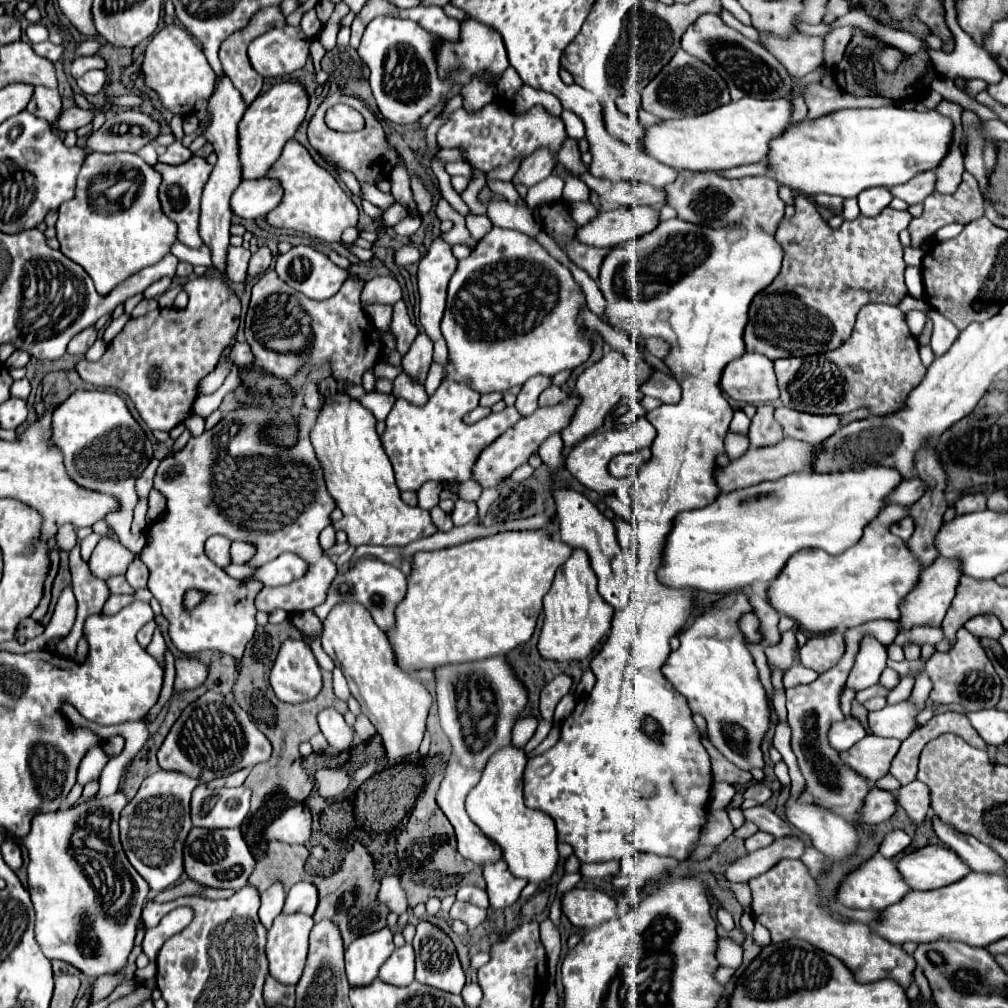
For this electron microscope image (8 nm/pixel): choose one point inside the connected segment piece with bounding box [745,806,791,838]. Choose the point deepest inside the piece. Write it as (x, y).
(766, 820)

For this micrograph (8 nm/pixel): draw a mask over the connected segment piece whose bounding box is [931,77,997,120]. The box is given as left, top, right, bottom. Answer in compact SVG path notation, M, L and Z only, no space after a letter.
M935 78L931 84L931 89L941 94L943 99L958 103L963 109L971 110L975 112L979 118L983 120L991 120L991 118L997 118L989 108L981 106L975 98L969 98L962 90L955 86L953 80Z

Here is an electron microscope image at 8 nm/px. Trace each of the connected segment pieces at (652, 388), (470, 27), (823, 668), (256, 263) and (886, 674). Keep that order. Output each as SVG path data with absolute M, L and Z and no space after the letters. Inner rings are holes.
M653 368L653 374L641 386L641 392L653 398L659 398L663 404L677 404L681 400L681 388L677 380L659 368Z
M467 18L465 22L461 22L461 40L457 44L447 40L441 44L437 52L437 62L439 62L439 72L449 74L455 80L455 84L467 84L471 80L471 74L481 76L489 84L495 84L505 72L505 68L509 66L505 44L499 32L495 32L495 28L485 26L473 18ZM483 72L489 72L489 76L483 76Z
M835 630L835 632L827 632L827 634L809 636L807 644L799 648L799 656L801 656L803 666L823 674L841 660L845 650L843 634L839 630Z
M261 246L261 248L251 256L251 260L249 260L247 276L259 276L261 272L265 272L265 270L269 268L269 264L271 264L271 258L273 258L271 250L265 248L265 246Z
M885 668L883 670L883 674L881 674L881 680L879 680L879 684L883 684L883 686L887 686L887 688L895 688L897 684L899 684L899 674L893 670L893 668Z

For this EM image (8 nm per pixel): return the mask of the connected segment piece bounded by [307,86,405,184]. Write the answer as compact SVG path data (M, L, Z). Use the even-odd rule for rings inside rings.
M331 86L329 88L329 94L325 96L325 100L321 102L321 106L317 108L317 112L313 114L313 118L309 120L309 126L307 126L307 138L309 138L309 144L331 164L335 164L339 170L347 170L351 174L355 174L355 178L359 182L369 182L369 184L377 184L381 180L387 180L389 174L393 172L393 168L397 166L405 166L405 160L401 158L401 154L395 150L395 146L389 144L387 136L385 136L385 130L383 126L379 124L379 120L373 116L373 112L367 108L365 102L361 102L359 98L355 96L345 96L341 94L339 88ZM337 102L343 102L343 104L349 104L351 108L359 110L365 118L365 128L359 130L359 132L337 132L337 130L331 130L323 116L327 112L327 108L331 108L333 104Z

